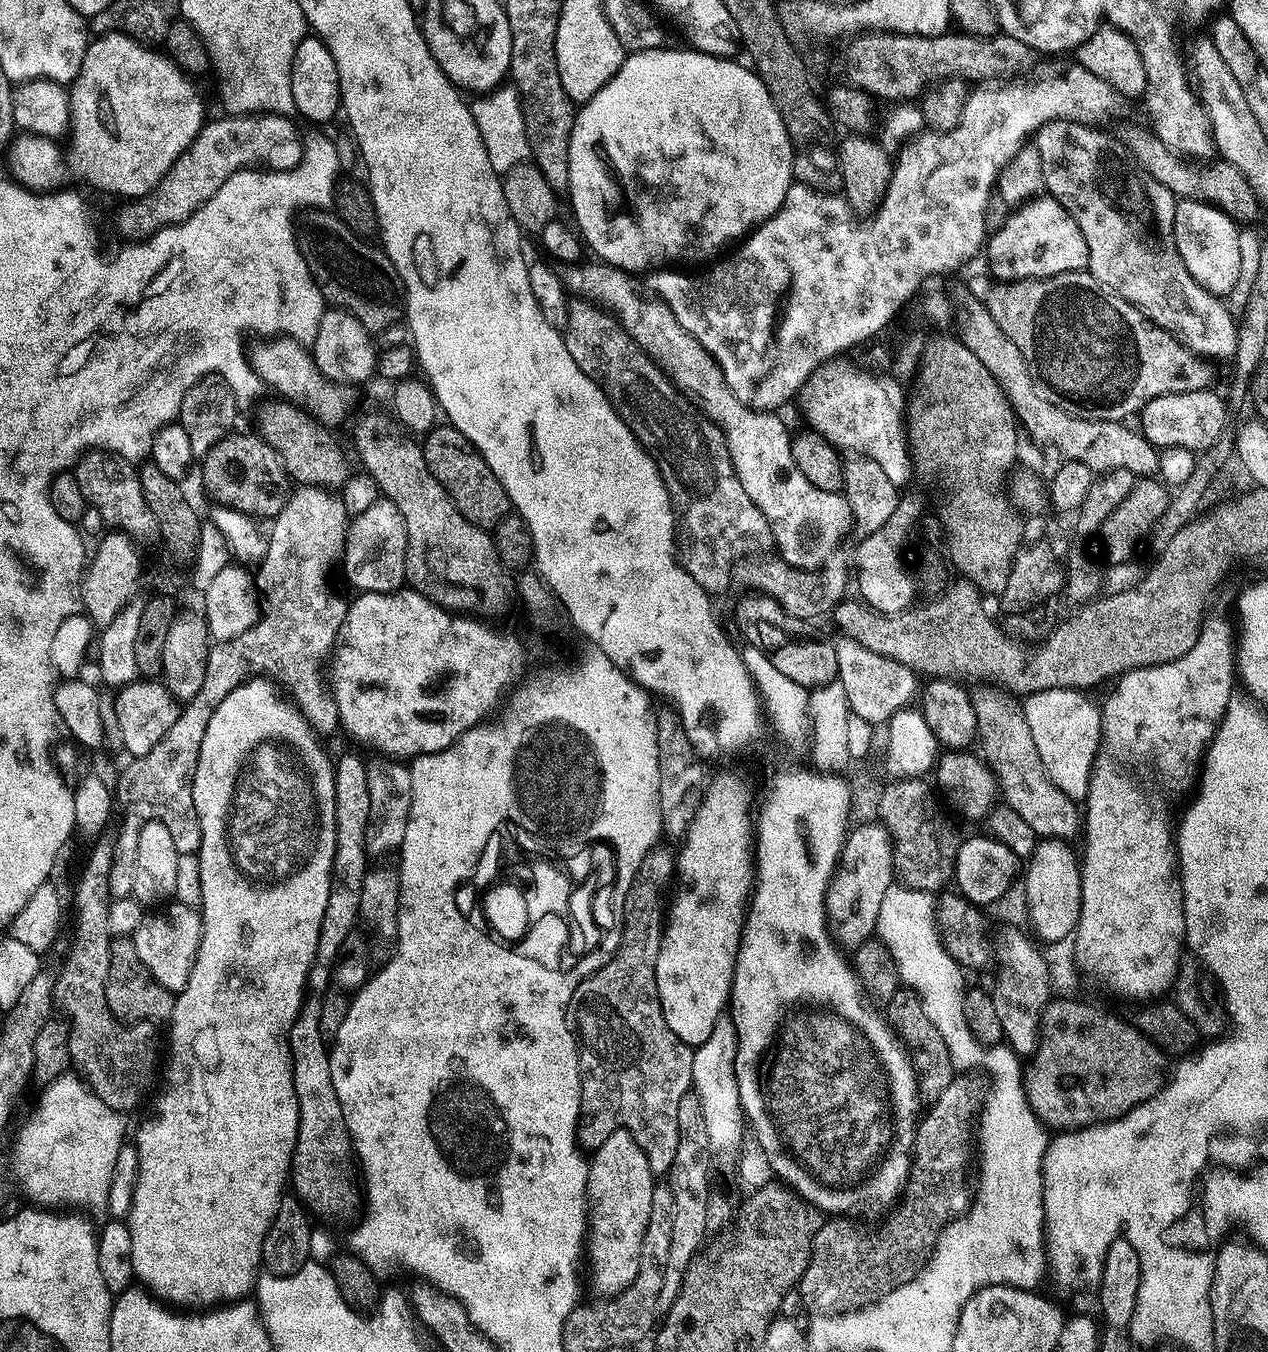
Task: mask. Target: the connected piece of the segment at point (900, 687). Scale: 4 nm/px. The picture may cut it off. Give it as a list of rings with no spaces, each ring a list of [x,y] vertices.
[[[842,634],[838,638],[833,641],[835,657],[838,660],[837,681],[846,693],[849,711],[873,726],[878,726],[880,722],[887,723],[893,714],[909,705],[909,699],[915,690],[917,693],[917,673],[896,659],[868,650],[850,636]]]

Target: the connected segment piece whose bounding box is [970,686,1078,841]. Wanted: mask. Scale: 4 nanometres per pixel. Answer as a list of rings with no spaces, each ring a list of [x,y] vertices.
[[[999,687],[971,689],[970,695],[974,706],[974,718],[976,719],[976,735],[978,745],[980,744],[979,755],[989,771],[995,777],[998,785],[999,795],[1004,795],[1003,803],[1014,810],[1014,814],[1019,814],[1034,830],[1037,837],[1053,838],[1056,840],[1067,841],[1068,836],[1077,835],[1078,832],[1078,812],[1077,805],[1058,786],[1052,784],[1052,779],[1044,773],[1042,758],[1038,758],[1038,746],[1034,746],[1032,728],[1026,726],[1026,714],[1024,705],[1013,693]]]

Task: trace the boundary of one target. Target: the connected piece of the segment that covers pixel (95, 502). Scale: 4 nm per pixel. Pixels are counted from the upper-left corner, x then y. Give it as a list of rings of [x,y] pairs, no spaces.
[[[89,450],[76,461],[74,475],[82,489],[85,505],[98,510],[109,529],[124,533],[129,538],[156,532],[154,514],[150,514],[150,506],[146,506],[146,498],[142,498],[139,471],[129,461],[121,460],[111,452]]]

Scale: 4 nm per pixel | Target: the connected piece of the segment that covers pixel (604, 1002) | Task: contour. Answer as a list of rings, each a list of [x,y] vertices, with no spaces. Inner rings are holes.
[[[655,846],[644,853],[626,894],[616,953],[577,986],[568,1003],[578,1037],[579,1147],[598,1149],[610,1134],[624,1128],[646,1154],[656,1178],[667,1174],[674,1154],[678,1154],[678,1102],[693,1087],[693,1045],[682,1042],[666,1026],[656,981],[660,938],[666,923],[666,893],[675,871],[673,849]]]

